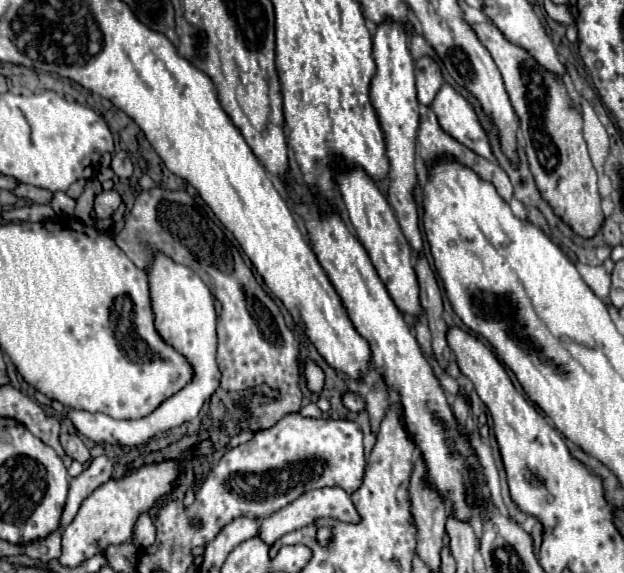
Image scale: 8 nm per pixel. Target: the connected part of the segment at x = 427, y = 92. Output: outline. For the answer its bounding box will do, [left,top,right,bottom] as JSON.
[416,56,444,106]

